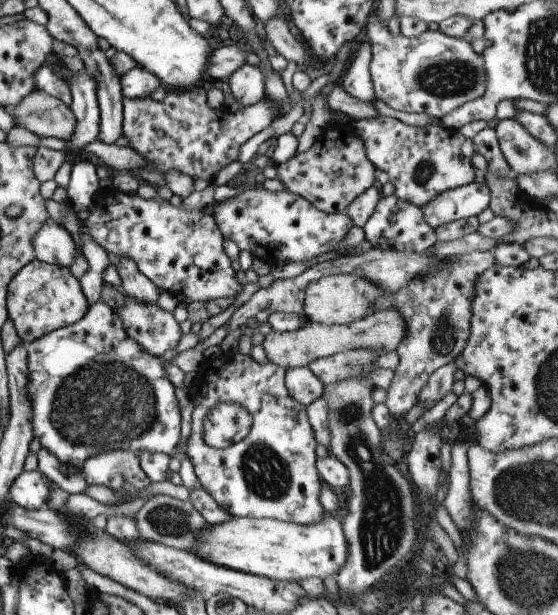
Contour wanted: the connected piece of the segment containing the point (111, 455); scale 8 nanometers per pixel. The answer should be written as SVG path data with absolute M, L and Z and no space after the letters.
M108 450L90 456L81 474L88 485L110 488L118 496L124 496L124 502L136 499L151 483L141 467L139 455L132 450Z

